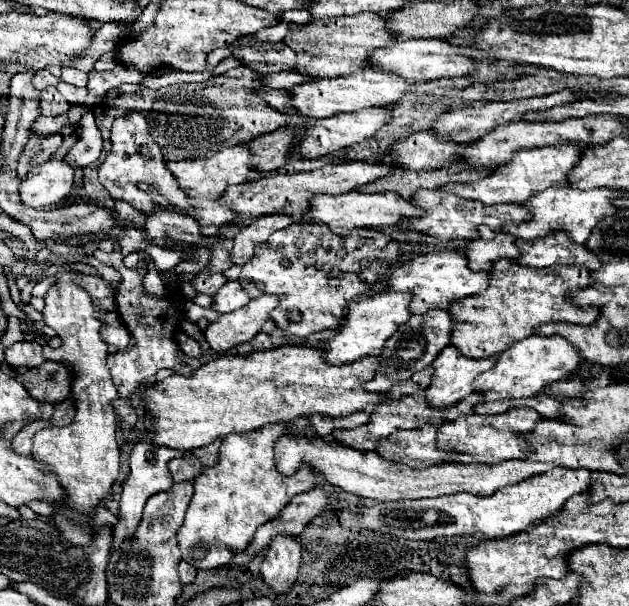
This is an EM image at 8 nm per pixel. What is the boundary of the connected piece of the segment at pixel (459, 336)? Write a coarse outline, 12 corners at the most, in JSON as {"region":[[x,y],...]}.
{"region":[[492,266],[484,294],[450,306],[450,344],[490,358],[546,322],[592,324],[566,292],[582,266]]}

